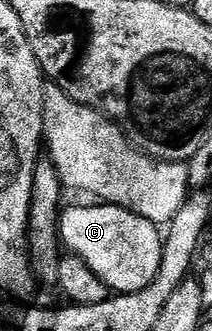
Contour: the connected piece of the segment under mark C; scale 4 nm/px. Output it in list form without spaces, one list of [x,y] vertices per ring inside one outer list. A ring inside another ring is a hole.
[[[94,205],[98,207],[70,207],[63,210],[60,220],[62,246],[69,254],[80,256],[110,286],[114,293],[133,293],[144,289],[156,277],[162,263],[163,232],[152,222],[123,207],[113,205]]]

